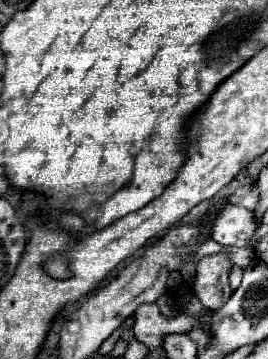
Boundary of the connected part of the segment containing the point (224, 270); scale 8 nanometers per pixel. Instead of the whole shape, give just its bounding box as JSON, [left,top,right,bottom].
[194,252,232,308]

